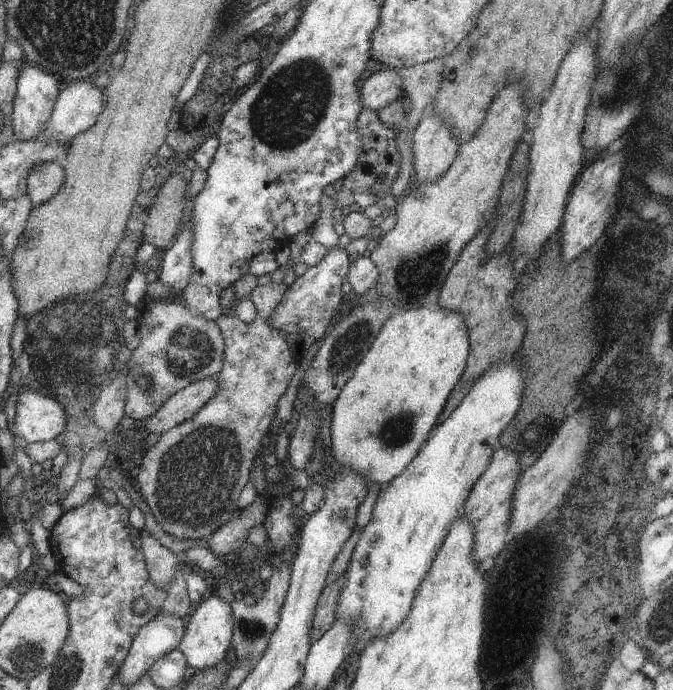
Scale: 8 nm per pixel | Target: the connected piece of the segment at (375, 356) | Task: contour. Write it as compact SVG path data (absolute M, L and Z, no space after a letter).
M438 302L386 319L370 350L332 404L330 430L335 464L348 467L366 483L387 485L400 476L430 437L449 394L466 368L468 355L469 338L463 317L444 310Z

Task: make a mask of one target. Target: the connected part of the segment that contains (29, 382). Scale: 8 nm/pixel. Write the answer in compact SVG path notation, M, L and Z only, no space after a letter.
M158 165L156 185L148 191L140 191L135 198L125 229L125 239L120 241L112 255L108 280L95 293L74 295L48 305L46 309L27 320L26 339L22 342L20 356L14 356L9 385L16 388L28 386L48 398L53 398L64 408L68 428L55 439L66 450L67 464L63 467L59 479L57 504L61 505L77 481L81 460L88 452L106 440L106 431L96 426L93 417L94 403L102 389L115 378L126 376L131 350L123 339L123 326L127 321L125 310L127 302L124 291L128 276L138 267L134 264L134 255L143 244L145 219L153 205L156 194L162 184L173 173L169 167Z

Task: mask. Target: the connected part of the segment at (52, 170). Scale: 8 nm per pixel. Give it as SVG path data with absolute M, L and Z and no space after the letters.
M50 161L32 169L27 178L27 195L33 207L52 200L62 188L65 170L59 162Z

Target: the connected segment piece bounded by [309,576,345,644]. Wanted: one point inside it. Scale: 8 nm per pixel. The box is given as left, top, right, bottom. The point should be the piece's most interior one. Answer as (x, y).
(324, 616)

